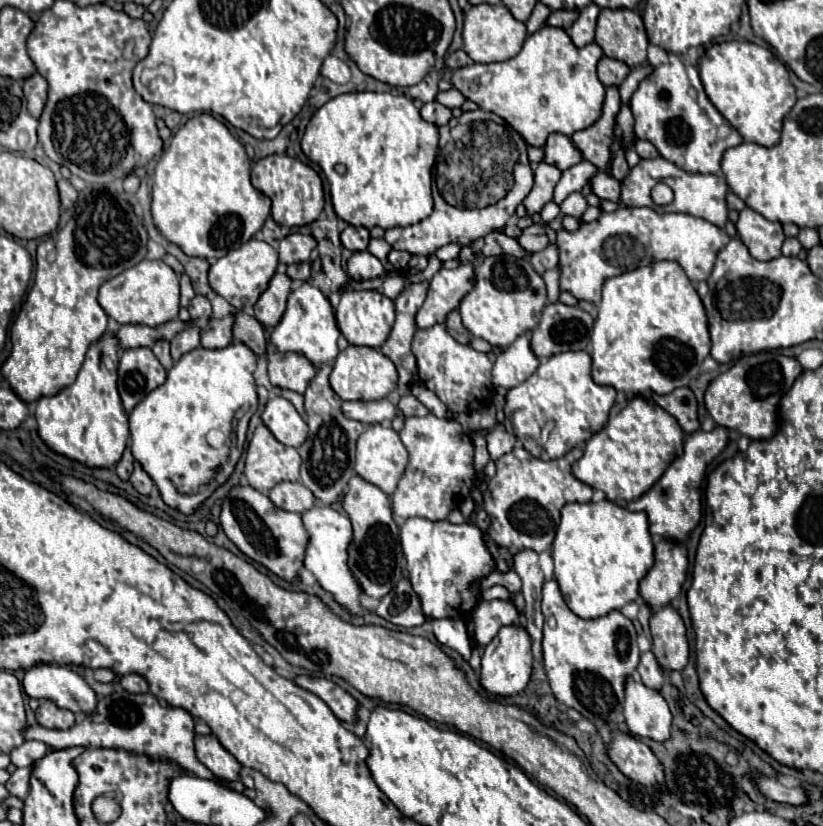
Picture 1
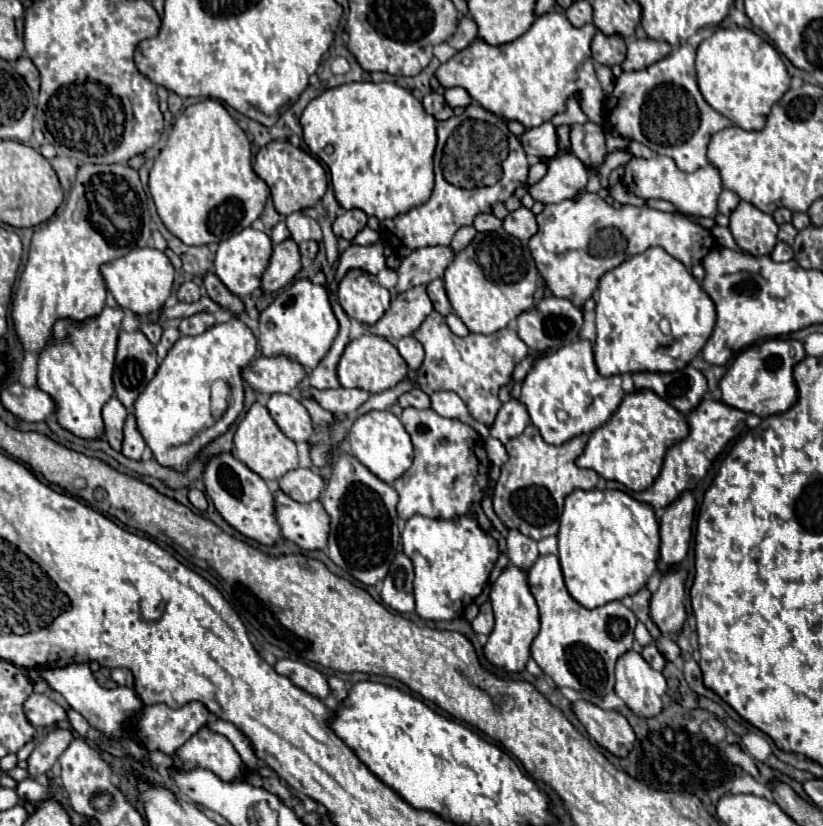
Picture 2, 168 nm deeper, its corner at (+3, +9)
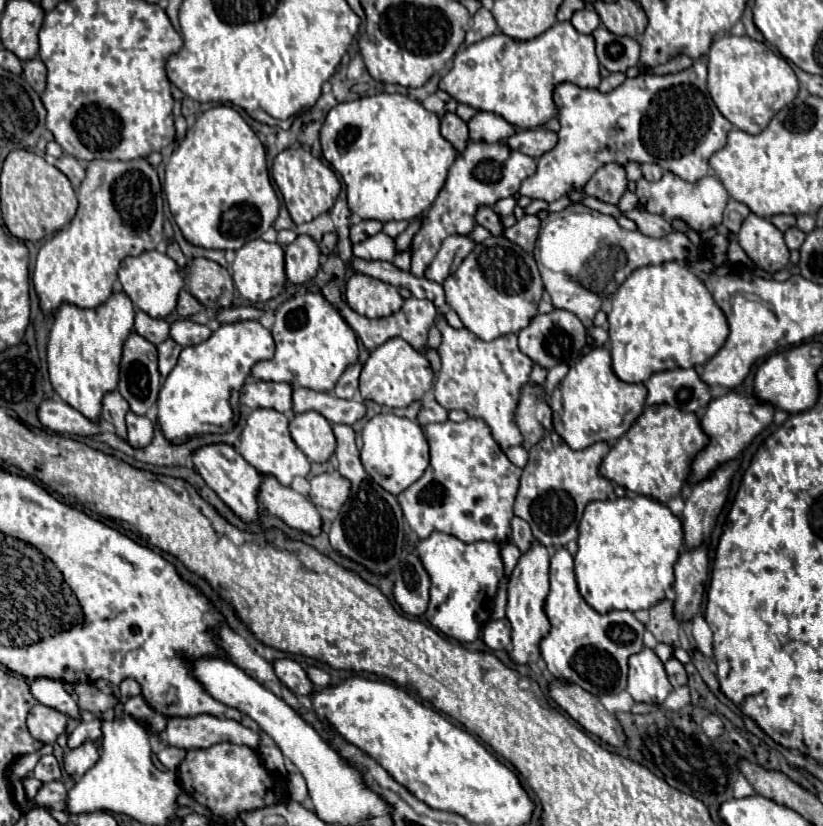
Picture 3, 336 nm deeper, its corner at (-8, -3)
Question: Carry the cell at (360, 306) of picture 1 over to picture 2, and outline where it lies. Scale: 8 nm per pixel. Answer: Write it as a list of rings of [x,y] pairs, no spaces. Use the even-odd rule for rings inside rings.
[[[348,271],[338,285],[338,301],[350,319],[374,325],[390,307],[390,291],[366,271]]]

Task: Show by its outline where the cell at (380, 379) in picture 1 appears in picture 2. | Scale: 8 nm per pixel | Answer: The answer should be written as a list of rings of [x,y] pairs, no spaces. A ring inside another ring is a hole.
[[[364,333],[358,339],[352,339],[348,343],[348,347],[344,349],[340,363],[338,363],[338,381],[342,387],[356,387],[368,393],[380,393],[386,391],[390,387],[394,387],[398,381],[402,381],[408,373],[406,361],[400,357],[398,349],[386,341],[384,337],[372,335],[372,333]]]

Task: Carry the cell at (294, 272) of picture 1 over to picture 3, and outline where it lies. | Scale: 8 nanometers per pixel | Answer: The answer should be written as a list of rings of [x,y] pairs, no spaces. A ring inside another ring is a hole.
[[[335,231],[325,233],[323,239],[321,239],[321,243],[319,243],[319,247],[321,247],[321,253],[323,253],[323,255],[333,253],[333,251],[337,249],[337,235],[335,235]]]

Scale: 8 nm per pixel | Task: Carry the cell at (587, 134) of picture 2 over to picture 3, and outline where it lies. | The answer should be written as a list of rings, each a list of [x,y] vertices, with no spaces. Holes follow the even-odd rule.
[[[609,163],[609,165],[597,169],[595,175],[583,187],[585,195],[591,195],[591,197],[611,203],[611,205],[617,205],[625,191],[627,191],[625,169],[615,163]]]

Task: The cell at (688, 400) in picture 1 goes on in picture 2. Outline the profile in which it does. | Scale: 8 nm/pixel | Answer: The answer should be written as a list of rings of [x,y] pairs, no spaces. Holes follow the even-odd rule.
[[[686,365],[684,369],[674,373],[664,373],[664,375],[636,373],[632,377],[634,377],[636,389],[652,389],[656,395],[660,395],[666,403],[670,403],[684,415],[688,415],[700,405],[708,389],[704,375],[692,365]]]

